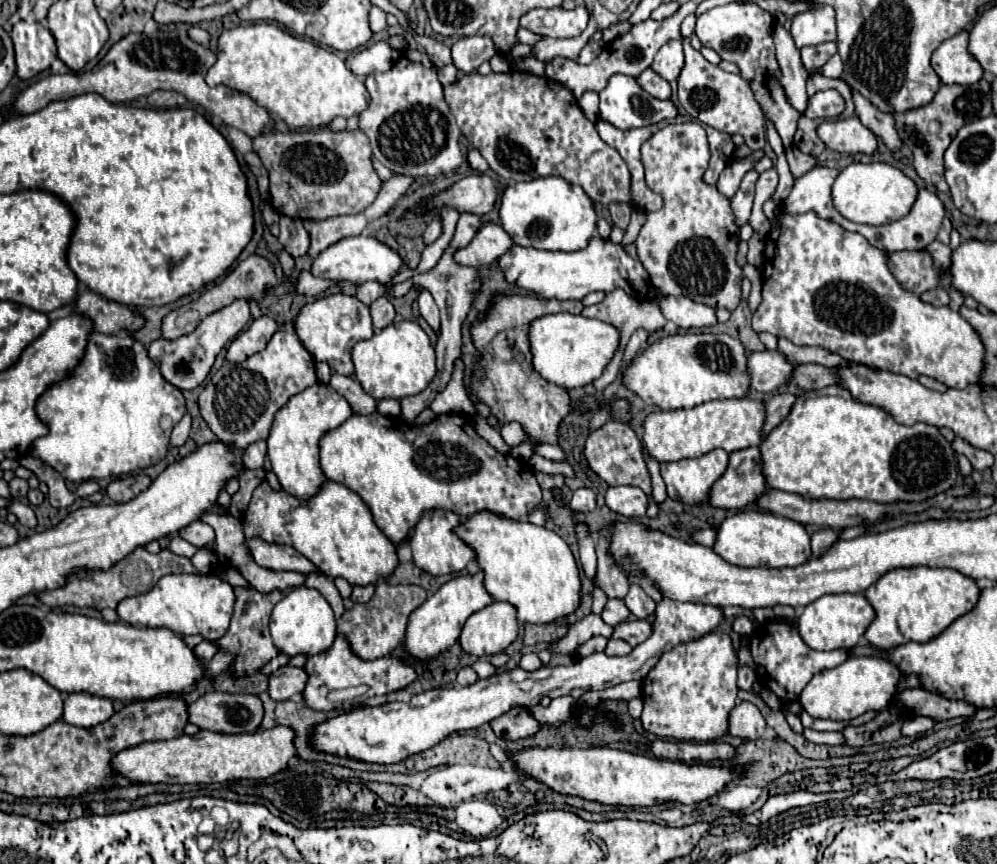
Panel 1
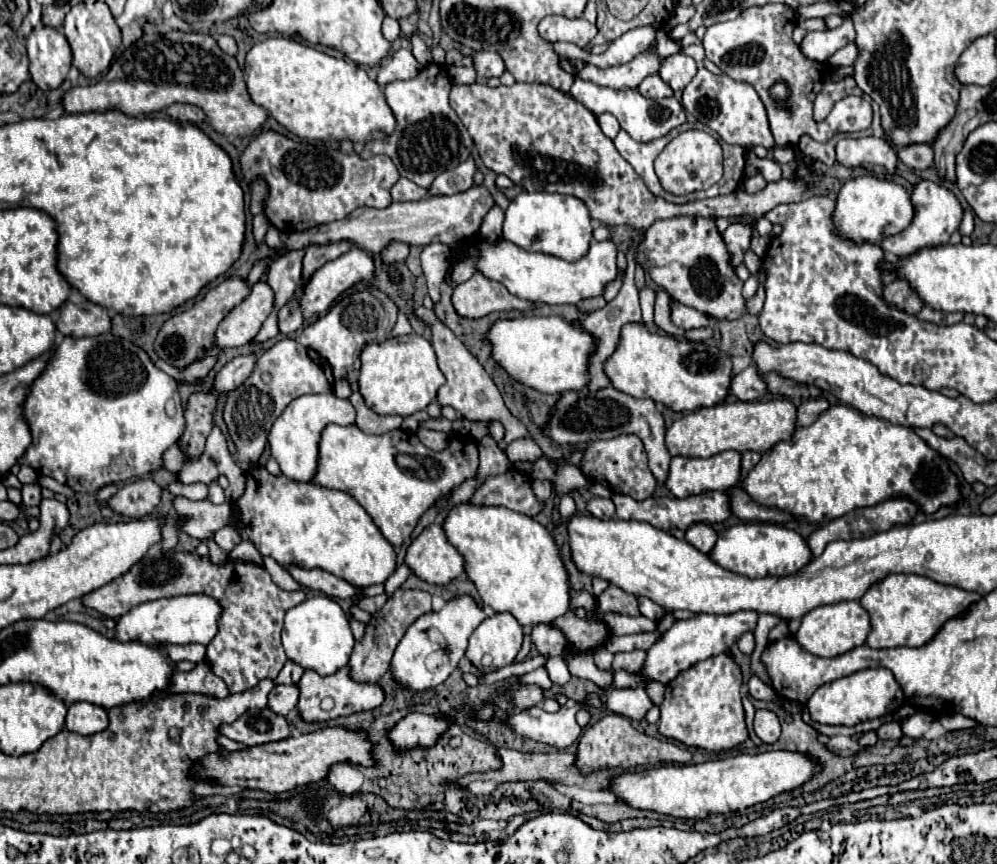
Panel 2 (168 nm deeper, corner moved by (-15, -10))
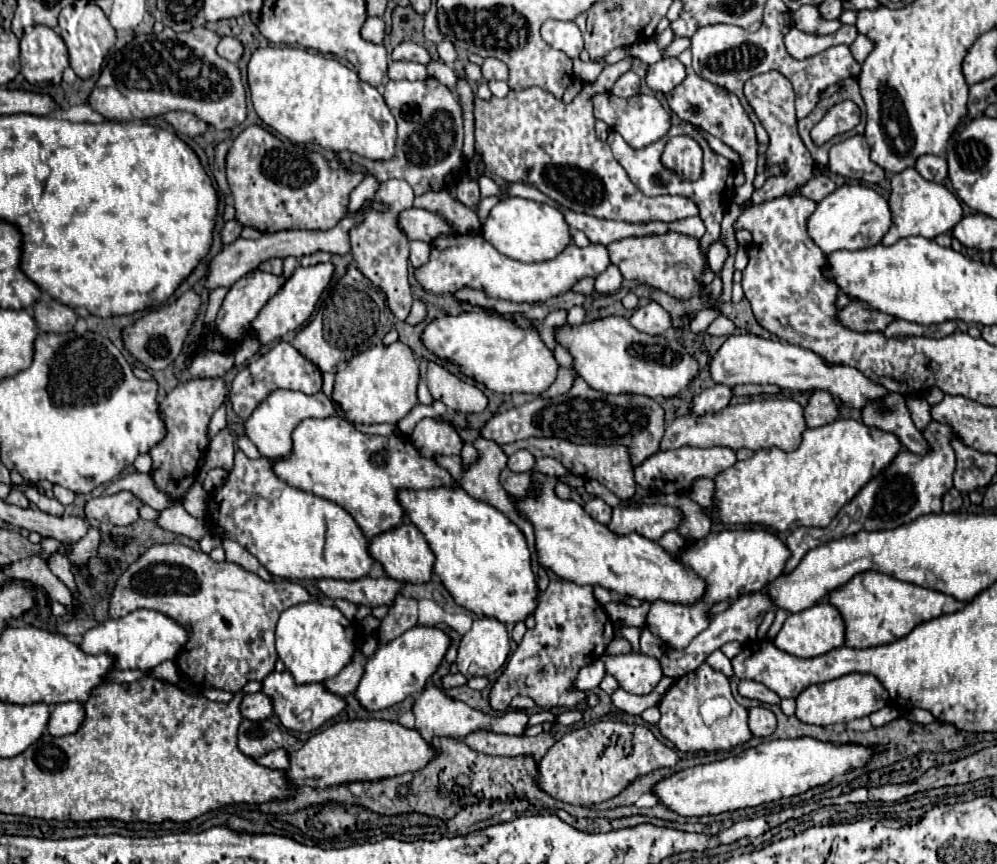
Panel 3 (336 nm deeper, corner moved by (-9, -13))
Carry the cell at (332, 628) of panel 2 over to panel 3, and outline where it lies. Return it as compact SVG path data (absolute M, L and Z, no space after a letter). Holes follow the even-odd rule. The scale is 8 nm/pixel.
M305 602L287 608L277 622L275 638L277 654L297 684L325 682L337 676L349 664L357 648L355 626L335 606L321 602Z

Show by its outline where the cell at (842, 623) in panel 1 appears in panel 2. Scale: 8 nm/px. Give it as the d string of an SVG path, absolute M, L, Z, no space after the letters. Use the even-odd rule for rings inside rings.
M841 601L833 605L821 605L817 609L811 609L801 617L801 625L795 633L795 641L817 657L837 657L853 647L859 647L865 643L869 635L869 615L861 607L859 601Z

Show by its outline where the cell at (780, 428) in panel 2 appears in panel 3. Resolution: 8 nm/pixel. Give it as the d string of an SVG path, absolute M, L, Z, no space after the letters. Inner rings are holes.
M751 400L743 404L731 404L719 412L713 414L687 414L681 418L675 418L661 440L661 450L675 450L681 446L695 446L695 448L713 448L713 446L727 446L731 450L749 448L749 450L761 450L761 448L783 448L783 450L795 450L801 442L801 434L805 430L803 420L803 408L795 400Z

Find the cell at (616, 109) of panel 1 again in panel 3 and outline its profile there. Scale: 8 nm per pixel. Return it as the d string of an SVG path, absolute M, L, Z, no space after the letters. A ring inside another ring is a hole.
M603 92L603 94L595 94L591 102L595 108L595 118L603 120L611 130L619 132L631 148L645 148L669 132L671 114L663 108L663 104L657 100L655 94L619 98L619 96L613 96L613 92Z

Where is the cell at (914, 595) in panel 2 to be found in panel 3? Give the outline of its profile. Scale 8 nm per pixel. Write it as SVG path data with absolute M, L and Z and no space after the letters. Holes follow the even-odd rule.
M881 572L857 574L843 588L831 592L829 602L841 612L845 620L845 644L849 648L873 648L891 644L899 638L905 638L917 624L929 622L931 618L937 618L941 614L957 612L965 606L953 596L909 584Z

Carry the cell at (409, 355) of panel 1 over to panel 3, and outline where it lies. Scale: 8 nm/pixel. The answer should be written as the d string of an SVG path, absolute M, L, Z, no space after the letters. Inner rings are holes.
M393 342L389 346L373 346L353 356L347 368L337 372L333 400L337 400L343 406L347 418L353 422L397 424L419 404L419 380L419 362L407 344Z

